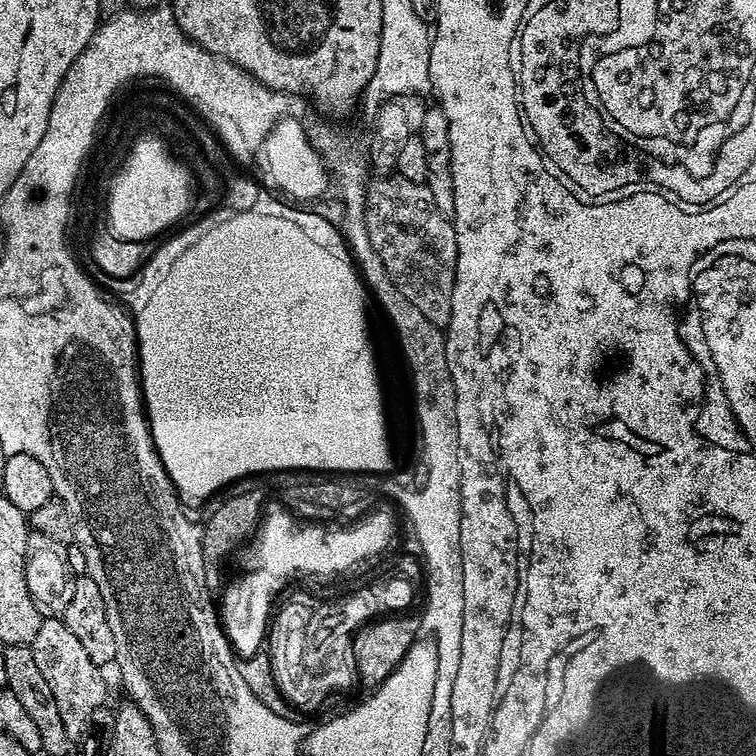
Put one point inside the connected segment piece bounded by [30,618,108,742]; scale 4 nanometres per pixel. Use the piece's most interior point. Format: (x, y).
(77, 687)

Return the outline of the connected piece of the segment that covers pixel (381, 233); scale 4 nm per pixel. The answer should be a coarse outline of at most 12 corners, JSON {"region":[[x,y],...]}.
{"region":[[377,175],[365,220],[390,282],[450,324],[456,226],[427,183]]}

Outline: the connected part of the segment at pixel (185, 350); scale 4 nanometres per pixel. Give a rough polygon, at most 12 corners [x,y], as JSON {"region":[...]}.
{"region":[[280,186],[158,250],[138,379],[184,504],[384,468],[366,285]]}

